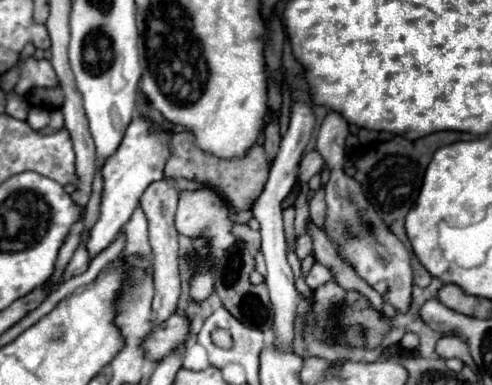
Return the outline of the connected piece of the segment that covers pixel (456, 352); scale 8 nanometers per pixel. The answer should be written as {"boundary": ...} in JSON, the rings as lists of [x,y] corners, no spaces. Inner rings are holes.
{"boundary":[[[442,336],[436,344],[436,354],[440,358],[460,358],[464,364],[474,364],[468,344],[458,336]]]}

